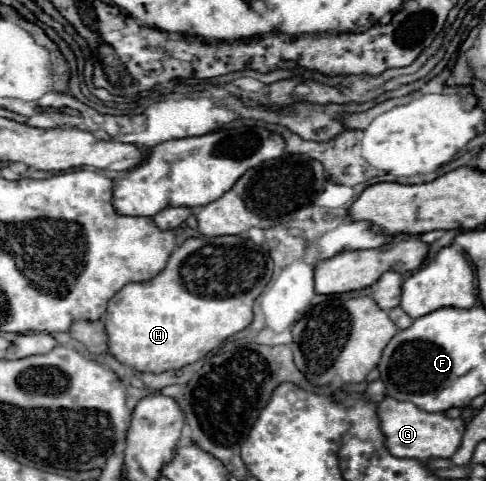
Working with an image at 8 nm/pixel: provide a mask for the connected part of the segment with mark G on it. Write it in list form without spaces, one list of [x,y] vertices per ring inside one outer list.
[[[386,396],[378,404],[380,428],[386,434],[386,446],[394,456],[400,458],[416,458],[416,460],[432,460],[432,458],[452,458],[452,454],[460,448],[462,436],[466,430],[466,422],[462,416],[448,418],[446,412],[426,412],[416,404],[406,400],[396,400]]]

